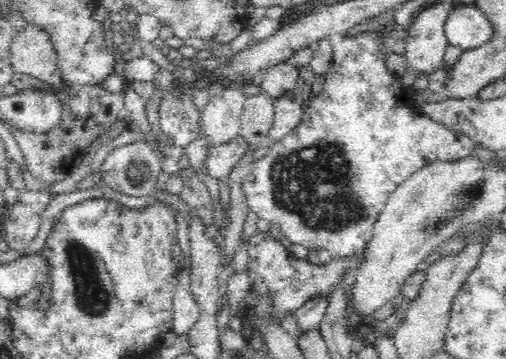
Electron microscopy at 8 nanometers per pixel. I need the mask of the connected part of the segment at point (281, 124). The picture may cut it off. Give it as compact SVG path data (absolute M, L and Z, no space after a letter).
M290 95L277 97L274 128L270 130L269 139L274 143L282 140L302 122L304 109Z

